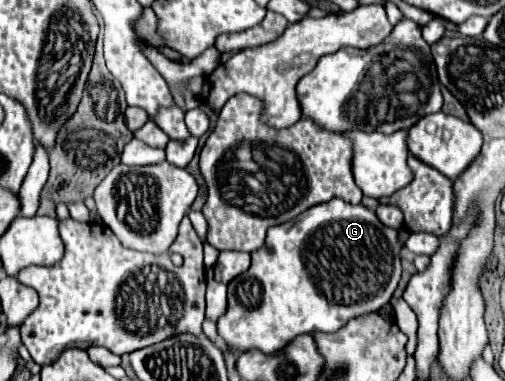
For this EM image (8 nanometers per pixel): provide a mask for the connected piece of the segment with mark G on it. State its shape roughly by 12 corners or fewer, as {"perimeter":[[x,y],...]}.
{"perimeter":[[332,198],[270,226],[218,334],[272,354],[386,306],[398,230]]}

